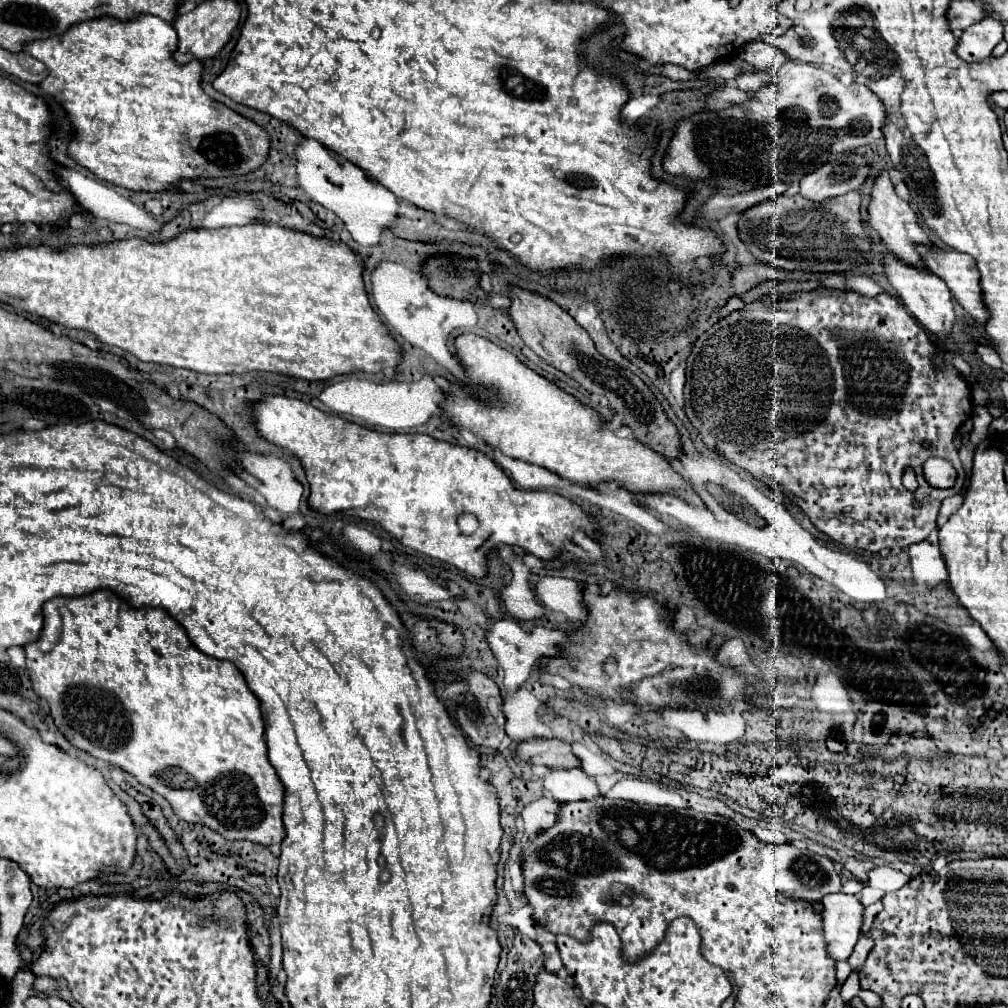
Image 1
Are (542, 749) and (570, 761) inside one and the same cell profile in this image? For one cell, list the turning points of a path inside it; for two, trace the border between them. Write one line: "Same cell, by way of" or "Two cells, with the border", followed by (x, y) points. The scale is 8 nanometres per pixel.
Same cell, by way of (557, 752)

